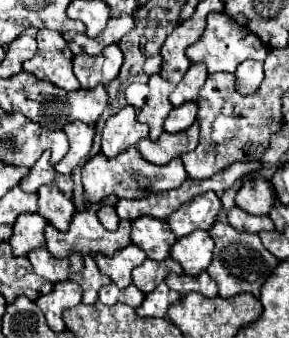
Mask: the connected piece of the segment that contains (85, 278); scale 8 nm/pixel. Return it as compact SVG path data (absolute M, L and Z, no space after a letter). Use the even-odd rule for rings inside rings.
M85 257L85 267L81 273L73 275L71 279L75 283L79 283L79 287L83 289L83 303L97 303L97 293L101 287L109 285L109 277L101 275L97 269L97 263L93 261L93 257Z

